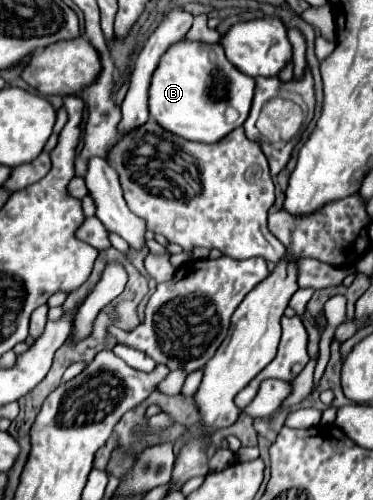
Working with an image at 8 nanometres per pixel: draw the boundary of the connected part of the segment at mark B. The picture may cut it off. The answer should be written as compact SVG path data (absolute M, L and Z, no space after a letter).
M179 40L161 56L149 84L149 116L155 118L159 126L165 130L193 142L217 142L231 130L239 128L251 108L255 92L255 80L247 74L241 74L227 58L221 48L221 44L207 44L207 42L195 42L195 40Z

